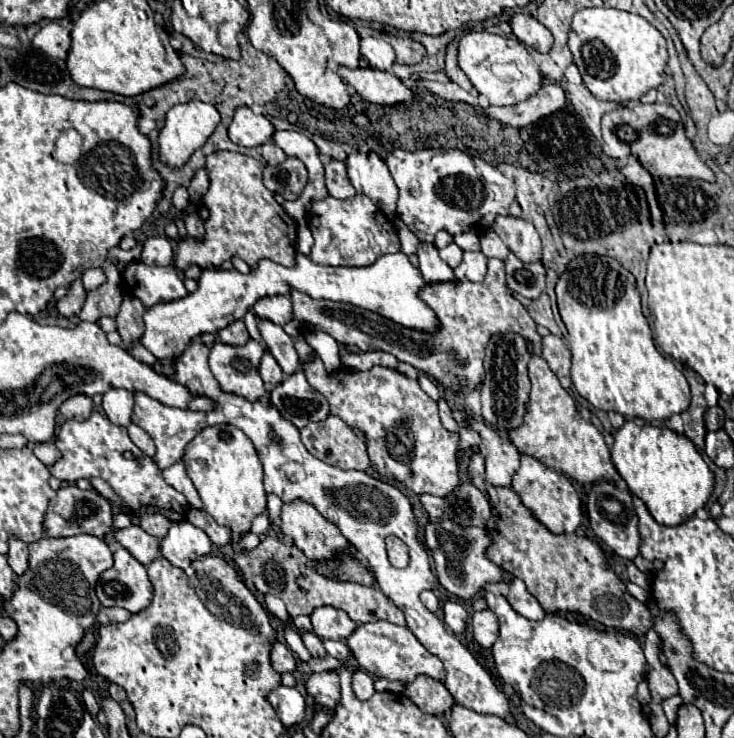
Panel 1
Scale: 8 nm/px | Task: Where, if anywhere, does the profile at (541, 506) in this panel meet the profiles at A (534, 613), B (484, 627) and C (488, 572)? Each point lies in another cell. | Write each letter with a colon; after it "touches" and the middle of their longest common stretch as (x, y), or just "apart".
A: apart
B: apart
C: apart

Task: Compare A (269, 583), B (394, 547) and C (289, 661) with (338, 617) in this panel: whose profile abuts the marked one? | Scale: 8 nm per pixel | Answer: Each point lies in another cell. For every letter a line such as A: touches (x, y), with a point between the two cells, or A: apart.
A: touches (336, 608)
B: apart
C: apart

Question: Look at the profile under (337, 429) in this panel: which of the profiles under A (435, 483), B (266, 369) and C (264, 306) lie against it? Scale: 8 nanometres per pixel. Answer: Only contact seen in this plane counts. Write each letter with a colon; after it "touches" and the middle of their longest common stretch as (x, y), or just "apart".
A: touches (356, 432)
B: apart
C: apart

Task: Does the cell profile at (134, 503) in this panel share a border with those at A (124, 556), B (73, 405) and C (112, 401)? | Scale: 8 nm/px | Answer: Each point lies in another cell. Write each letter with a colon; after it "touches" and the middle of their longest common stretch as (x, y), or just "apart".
A: apart
B: touches (81, 420)
C: touches (110, 420)

